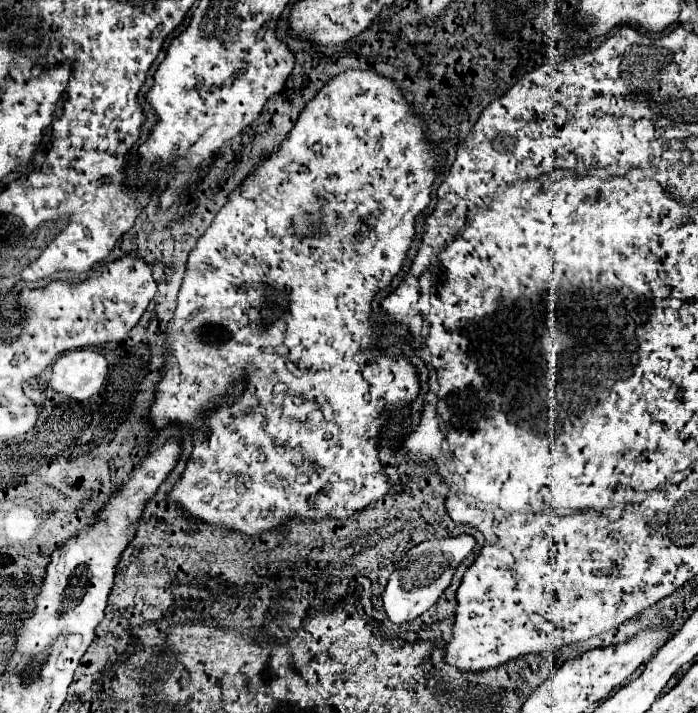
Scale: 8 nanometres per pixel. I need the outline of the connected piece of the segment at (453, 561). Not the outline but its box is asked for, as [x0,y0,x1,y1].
[382,534,474,624]

